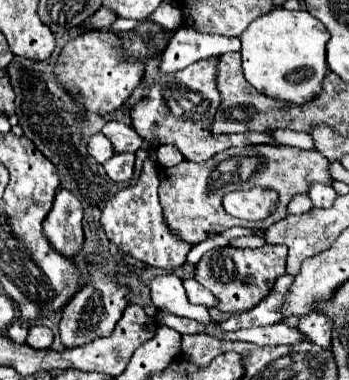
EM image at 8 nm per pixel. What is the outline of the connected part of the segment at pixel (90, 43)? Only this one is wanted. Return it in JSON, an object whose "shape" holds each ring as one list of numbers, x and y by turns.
{"shape":[[91,31,71,39,63,47,59,61,55,63,55,73,59,75,63,87,73,85,73,89,81,93,81,99,91,113,111,115,113,111,123,107,133,89,139,85,139,79,143,77,143,63,125,63,125,59,121,57,121,41,117,39,117,35,109,31]]}

